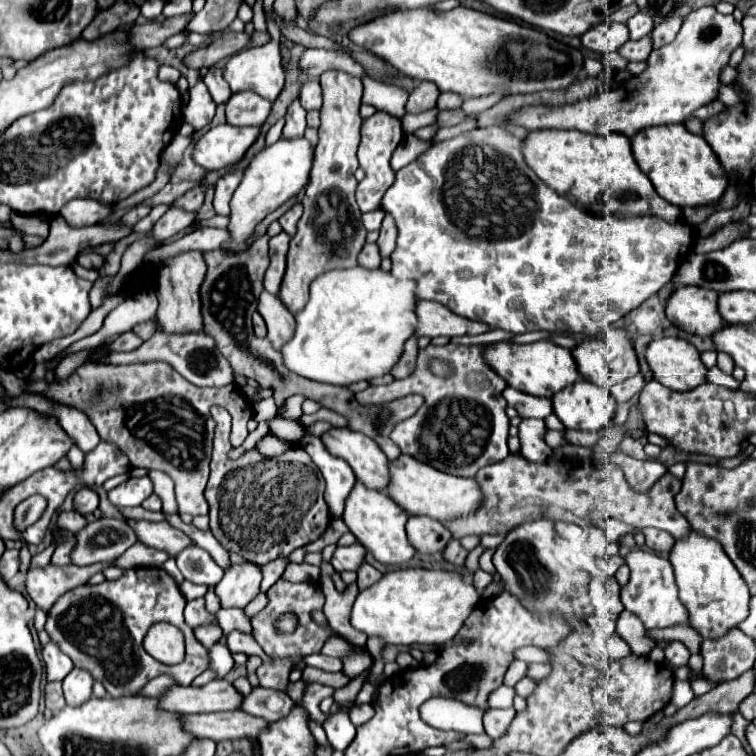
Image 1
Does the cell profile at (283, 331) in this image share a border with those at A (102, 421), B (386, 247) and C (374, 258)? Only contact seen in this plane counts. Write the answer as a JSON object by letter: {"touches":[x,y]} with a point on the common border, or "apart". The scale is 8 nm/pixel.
{"A":"apart","B":"apart","C":"apart"}

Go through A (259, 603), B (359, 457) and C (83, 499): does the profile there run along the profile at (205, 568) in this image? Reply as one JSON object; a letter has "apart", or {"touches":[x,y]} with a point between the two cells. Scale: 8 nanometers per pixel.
{"A":"apart","B":"apart","C":"apart"}

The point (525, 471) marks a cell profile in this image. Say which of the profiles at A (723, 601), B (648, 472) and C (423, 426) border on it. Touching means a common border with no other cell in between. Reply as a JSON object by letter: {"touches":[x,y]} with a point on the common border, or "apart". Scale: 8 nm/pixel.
{"A":{"touches":[685,536]},"B":{"touches":[628,481]},"C":{"touches":[492,463]}}

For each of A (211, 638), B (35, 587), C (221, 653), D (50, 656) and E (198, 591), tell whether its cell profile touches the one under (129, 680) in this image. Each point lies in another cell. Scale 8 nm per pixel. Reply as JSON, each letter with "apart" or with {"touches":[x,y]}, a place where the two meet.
{"A":{"touches":[202,643]},"B":{"touches":[64,594]},"C":{"touches":[209,657]},"D":{"touches":[64,652]},"E":{"touches":[181,593]}}

